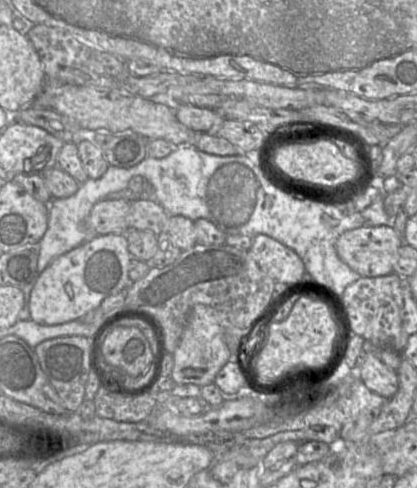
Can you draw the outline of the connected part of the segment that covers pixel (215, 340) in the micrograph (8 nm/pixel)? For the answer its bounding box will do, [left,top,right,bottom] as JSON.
[170,304,230,387]

